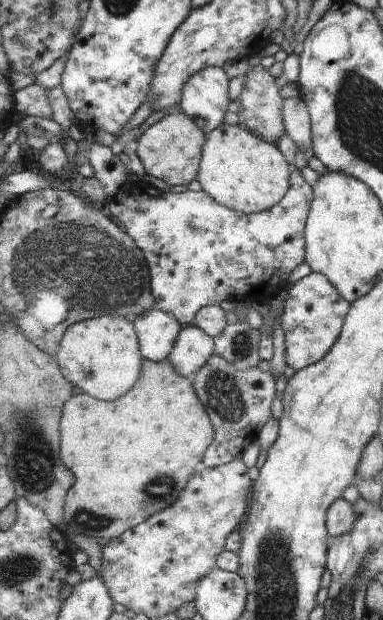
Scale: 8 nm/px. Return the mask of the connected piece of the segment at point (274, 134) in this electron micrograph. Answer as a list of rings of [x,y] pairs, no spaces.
[[[263,65],[252,68],[247,76],[245,87],[240,95],[240,122],[249,130],[259,134],[266,141],[279,143],[287,133],[284,108],[286,99],[278,80]]]

